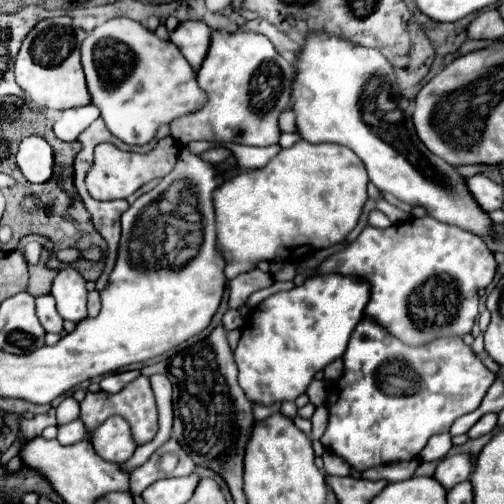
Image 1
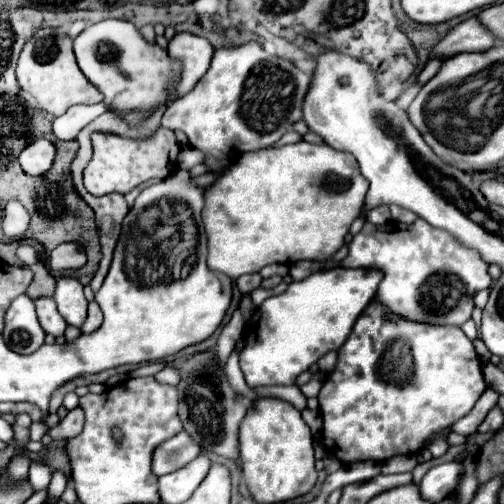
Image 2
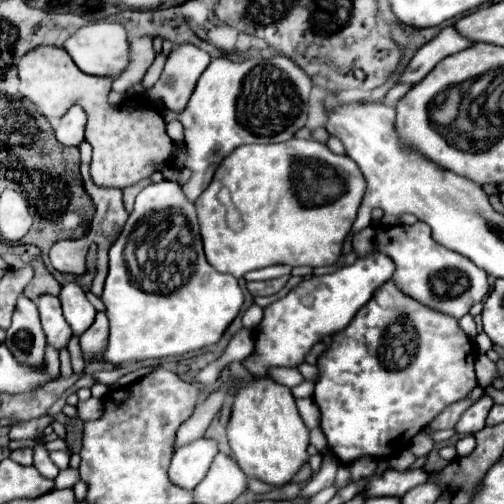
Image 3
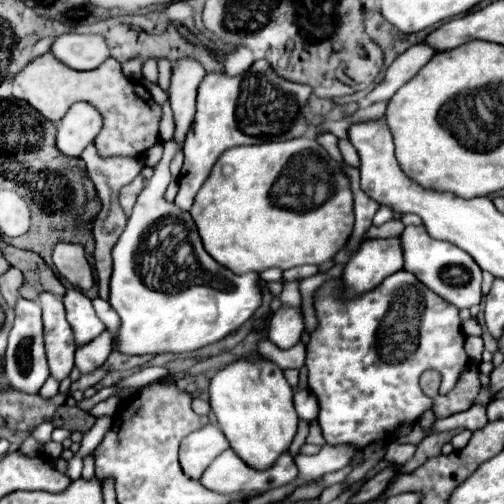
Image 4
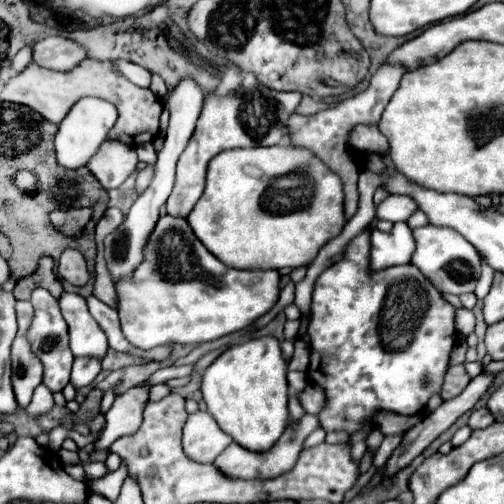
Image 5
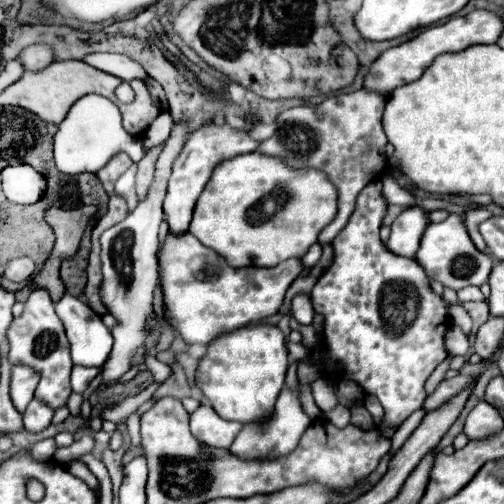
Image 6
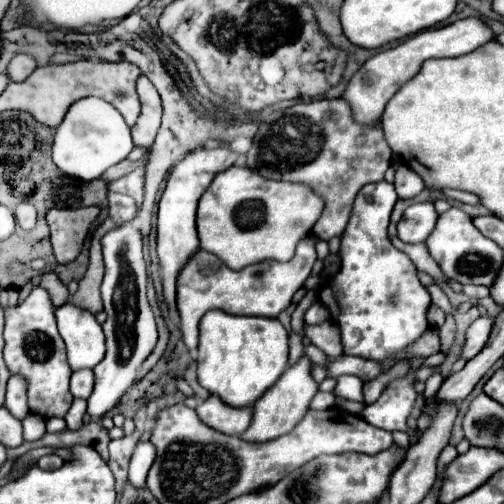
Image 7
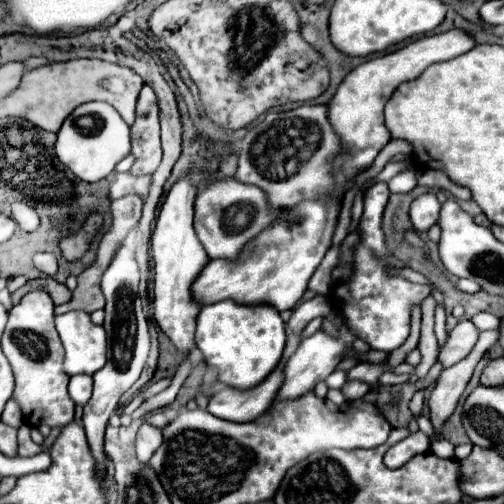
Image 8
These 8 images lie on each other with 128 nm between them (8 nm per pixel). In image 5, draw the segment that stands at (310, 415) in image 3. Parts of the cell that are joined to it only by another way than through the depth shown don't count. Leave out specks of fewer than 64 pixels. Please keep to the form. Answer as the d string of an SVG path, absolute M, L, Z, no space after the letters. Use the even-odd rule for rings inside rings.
M308 384L302 392L296 394L296 398L298 398L298 402L306 414L318 414L326 402L324 390L318 384Z

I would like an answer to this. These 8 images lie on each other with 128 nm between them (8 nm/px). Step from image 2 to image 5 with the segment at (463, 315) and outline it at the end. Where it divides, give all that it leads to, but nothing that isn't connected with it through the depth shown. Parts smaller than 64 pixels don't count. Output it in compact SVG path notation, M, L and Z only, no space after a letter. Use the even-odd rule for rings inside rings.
M430 224L424 228L412 230L412 236L416 242L416 250L412 254L410 264L414 264L432 282L432 286L436 286L436 290L440 290L442 294L454 294L454 296L474 292L476 282L480 278L482 260L476 248L468 244L468 240L464 240L458 232L452 232L450 228L436 228Z

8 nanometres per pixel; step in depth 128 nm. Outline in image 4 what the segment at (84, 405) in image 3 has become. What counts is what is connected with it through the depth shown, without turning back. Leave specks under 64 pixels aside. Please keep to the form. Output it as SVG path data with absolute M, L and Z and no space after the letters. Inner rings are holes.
M110 397L96 404L90 410L90 413L95 418L99 418L104 415L114 416L120 407L120 404L121 404L121 400L118 397Z

